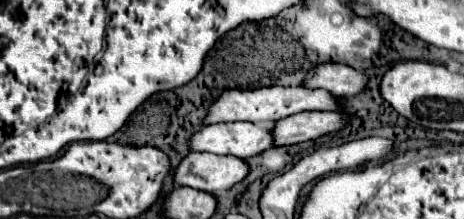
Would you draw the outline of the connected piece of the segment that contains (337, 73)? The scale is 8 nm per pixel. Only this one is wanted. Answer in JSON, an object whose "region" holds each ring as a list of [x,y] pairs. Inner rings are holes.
{"region":[[[324,62],[310,68],[300,86],[310,90],[324,88],[336,98],[352,98],[366,86],[366,76],[346,64]]]}

